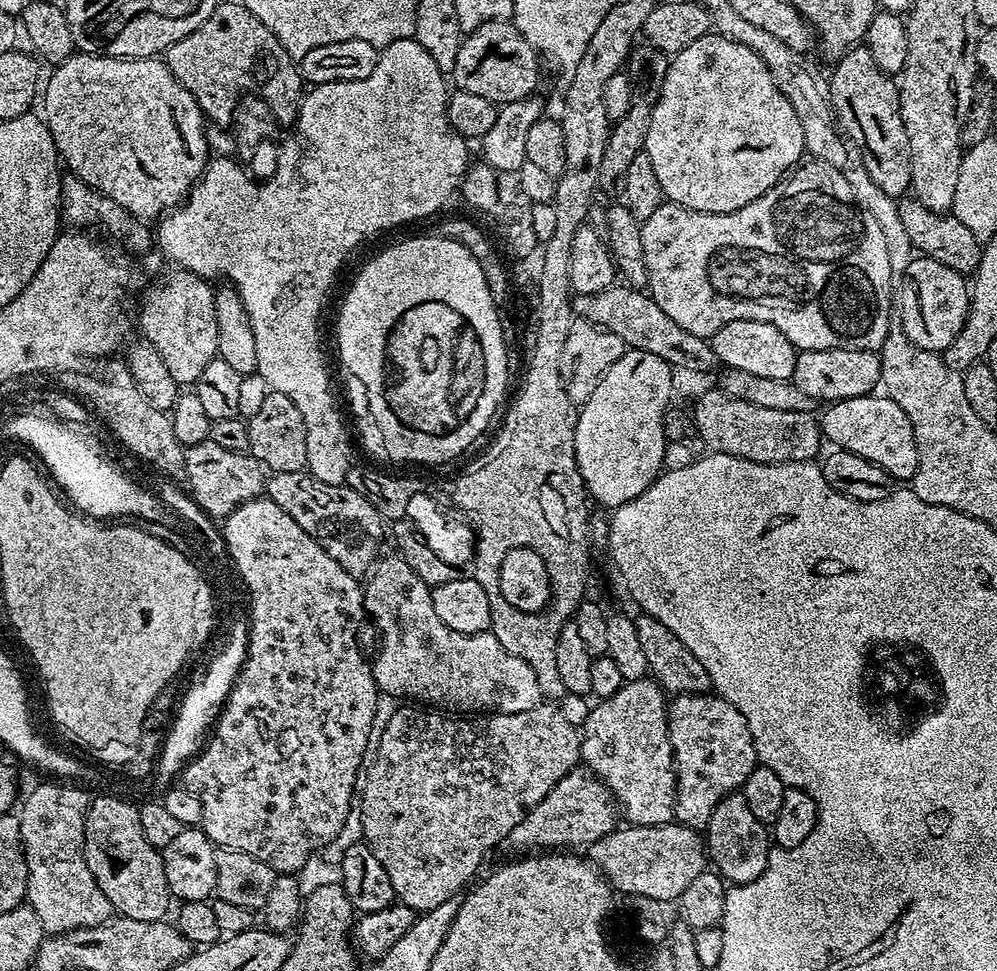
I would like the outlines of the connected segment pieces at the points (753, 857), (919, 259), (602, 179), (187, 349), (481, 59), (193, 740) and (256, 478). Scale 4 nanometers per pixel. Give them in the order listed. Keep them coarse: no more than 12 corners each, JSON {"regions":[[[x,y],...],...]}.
{"regions":[[[731,792],[710,814],[706,856],[729,885],[768,865],[770,832]],[[917,255],[898,291],[898,327],[947,353],[968,321],[970,284]],[[640,42],[628,53],[630,110],[611,125],[598,188],[623,193],[643,152],[669,53]],[[172,270],[144,292],[140,328],[170,378],[217,359],[213,285]],[[511,19],[460,41],[457,89],[503,106],[540,80],[535,48]],[[230,646],[190,692],[164,752],[165,788],[203,749],[247,646]],[[207,439],[185,451],[192,499],[212,518],[263,497],[266,469]]]}

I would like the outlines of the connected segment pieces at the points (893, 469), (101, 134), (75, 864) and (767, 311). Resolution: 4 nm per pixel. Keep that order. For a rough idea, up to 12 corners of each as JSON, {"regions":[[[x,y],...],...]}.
{"regions":[[[869,394],[829,403],[823,439],[908,482],[918,446],[906,410]],[[77,51],[42,119],[141,222],[187,200],[206,119],[163,59]],[[37,784],[18,812],[26,903],[48,934],[105,924],[84,857],[89,793]],[[805,159],[733,212],[665,202],[647,291],[683,330],[876,352],[885,237]]]}

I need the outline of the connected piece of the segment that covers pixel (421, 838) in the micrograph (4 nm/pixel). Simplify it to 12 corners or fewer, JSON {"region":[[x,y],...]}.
{"region":[[541,702],[400,706],[358,796],[417,914],[581,763]]}

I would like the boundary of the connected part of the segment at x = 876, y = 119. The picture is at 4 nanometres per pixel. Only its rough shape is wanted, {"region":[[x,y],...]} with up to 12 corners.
{"region":[[867,46],[839,57],[828,96],[874,186],[909,191],[897,81]]}

